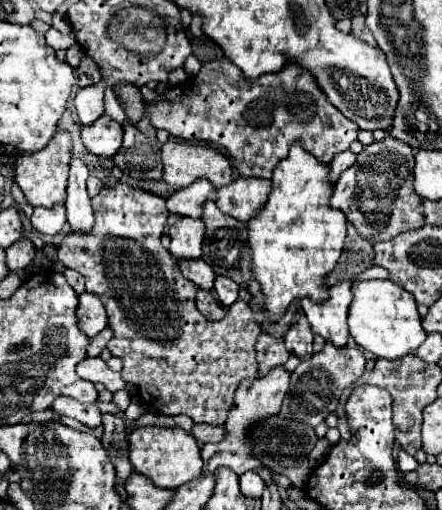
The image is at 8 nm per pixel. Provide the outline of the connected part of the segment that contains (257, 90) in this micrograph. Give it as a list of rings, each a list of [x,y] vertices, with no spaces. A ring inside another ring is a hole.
[[[227,57],[207,61],[203,63],[201,71],[189,81],[185,93],[189,99],[181,99],[181,85],[177,85],[171,87],[167,95],[165,91],[159,93],[159,101],[155,105],[147,105],[147,115],[151,117],[153,127],[165,129],[185,141],[205,141],[219,147],[221,151],[227,149],[227,155],[235,163],[233,167],[243,177],[271,179],[273,167],[281,161],[285,151],[289,151],[289,145],[293,141],[301,141],[305,149],[311,151],[319,161],[331,163],[335,153],[349,149],[349,145],[357,139],[359,131],[359,127],[351,119],[343,117],[343,113],[329,103],[327,95],[315,83],[315,77],[293,61],[287,61],[281,71],[265,73],[253,81],[249,81]]]

